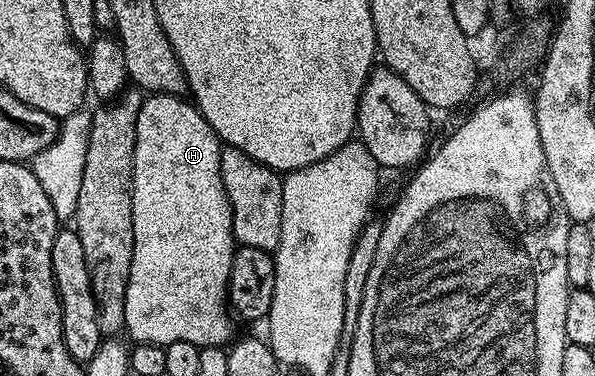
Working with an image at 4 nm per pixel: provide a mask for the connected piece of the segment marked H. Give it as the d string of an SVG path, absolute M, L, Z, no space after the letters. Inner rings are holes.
M159 92L146 95L142 99L139 118L137 119L135 158L133 159L133 253L131 254L131 274L125 295L124 335L130 336L130 341L162 346L171 342L191 342L195 347L203 349L219 348L228 345L234 339L234 317L231 315L228 298L229 275L231 274L235 241L233 239L231 202L227 198L227 190L223 186L223 174L221 173L222 147L221 139L217 137L215 130L207 122L207 118L203 118L197 105L190 102L185 96L172 96L166 92Z

